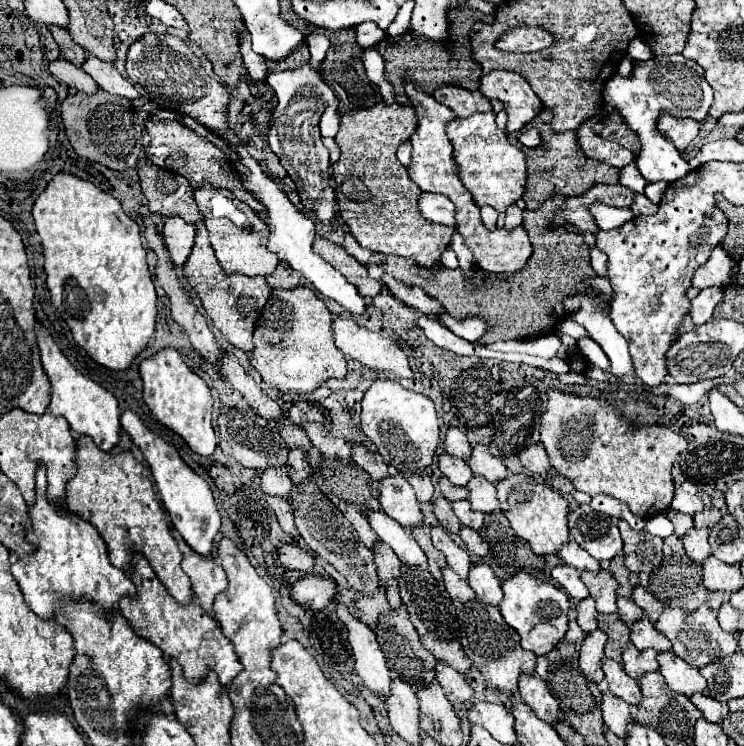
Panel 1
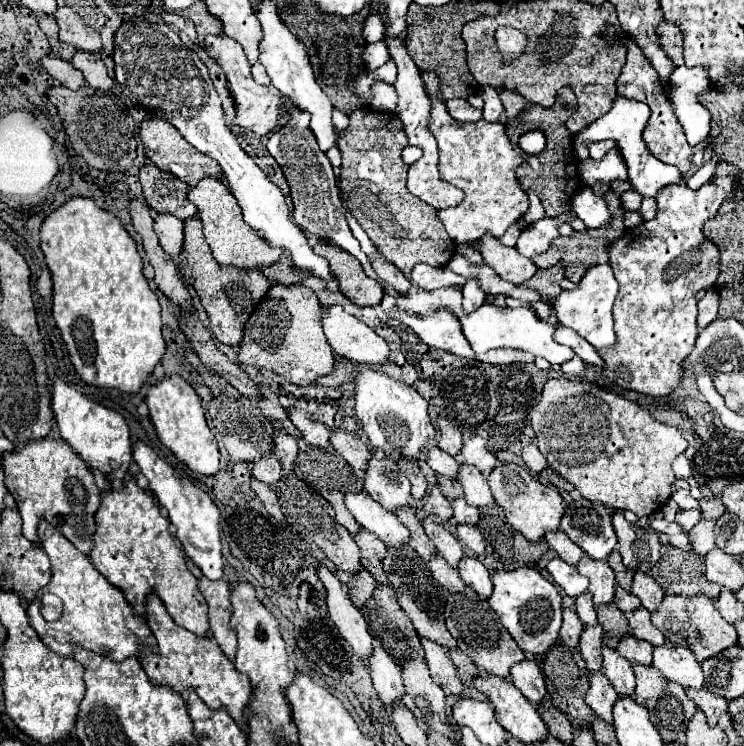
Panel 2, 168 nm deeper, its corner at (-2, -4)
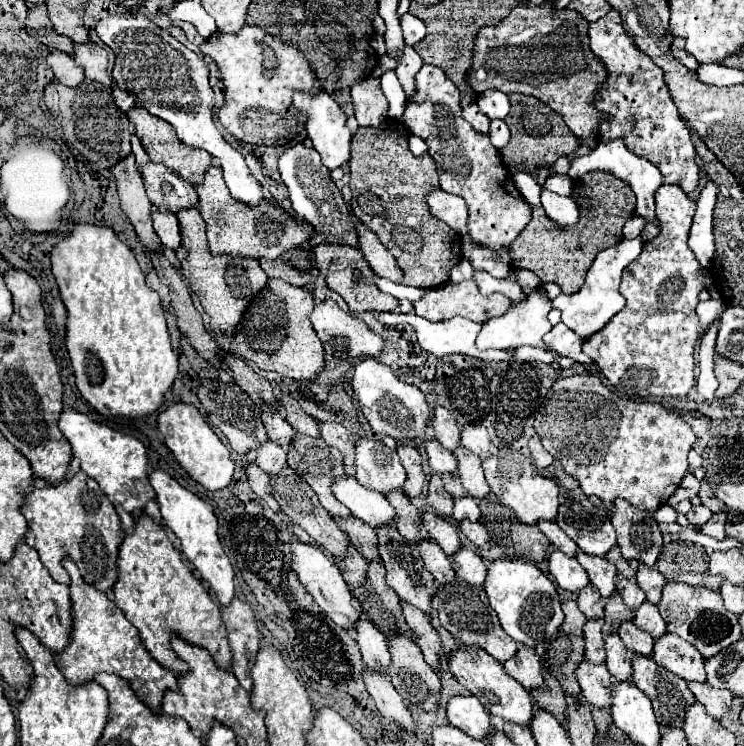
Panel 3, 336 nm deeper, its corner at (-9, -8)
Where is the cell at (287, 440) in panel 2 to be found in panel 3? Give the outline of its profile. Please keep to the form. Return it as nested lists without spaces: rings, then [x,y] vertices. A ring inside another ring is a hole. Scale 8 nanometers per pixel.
[[[265,408],[261,412],[261,418],[263,418],[263,424],[265,424],[269,440],[275,440],[279,444],[289,444],[289,440],[293,438],[295,430],[285,422],[281,412],[277,412],[275,408]]]

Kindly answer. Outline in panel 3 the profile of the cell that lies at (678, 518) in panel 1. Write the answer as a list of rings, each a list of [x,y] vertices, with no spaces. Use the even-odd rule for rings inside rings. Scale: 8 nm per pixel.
[[[699,504],[699,506],[693,506],[693,508],[689,510],[687,520],[699,528],[699,526],[703,526],[711,516],[713,516],[713,512],[711,512],[709,508],[703,508],[703,506]]]

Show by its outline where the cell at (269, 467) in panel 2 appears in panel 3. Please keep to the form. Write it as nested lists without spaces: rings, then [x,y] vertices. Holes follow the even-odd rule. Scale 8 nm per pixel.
[[[267,440],[267,442],[263,442],[259,448],[257,448],[257,464],[269,474],[269,476],[273,476],[275,472],[279,472],[279,470],[283,470],[285,466],[287,466],[287,448],[285,446],[281,446],[281,444],[277,444],[277,442],[271,442],[271,440]]]

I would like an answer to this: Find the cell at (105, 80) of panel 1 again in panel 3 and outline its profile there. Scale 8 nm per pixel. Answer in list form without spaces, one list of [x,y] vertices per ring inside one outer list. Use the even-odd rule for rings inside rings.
[[[95,42],[73,44],[73,58],[85,70],[87,78],[97,80],[105,86],[111,84],[111,78],[107,74],[107,52],[101,46]]]

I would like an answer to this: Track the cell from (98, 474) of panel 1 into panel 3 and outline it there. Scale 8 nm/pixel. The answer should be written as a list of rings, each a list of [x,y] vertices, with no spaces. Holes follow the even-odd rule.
[[[149,516],[135,522],[133,534],[127,534],[119,548],[119,580],[113,588],[115,604],[125,618],[137,628],[149,656],[173,674],[185,674],[187,664],[171,650],[171,634],[193,646],[209,650],[211,658],[221,670],[231,668],[231,648],[227,642],[227,628],[221,620],[219,606],[211,600],[205,586],[183,564],[179,550],[167,538],[163,526],[157,526]]]

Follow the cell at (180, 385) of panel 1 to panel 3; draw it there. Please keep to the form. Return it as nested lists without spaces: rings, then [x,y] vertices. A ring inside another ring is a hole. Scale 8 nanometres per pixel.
[[[177,402],[169,406],[165,412],[161,412],[157,422],[159,422],[159,432],[165,436],[167,448],[173,452],[175,460],[187,470],[187,474],[195,482],[199,482],[211,492],[217,492],[229,486],[233,478],[233,468],[235,468],[231,460],[231,452],[225,448],[219,436],[209,428],[205,418],[199,414],[199,410],[193,404]]]

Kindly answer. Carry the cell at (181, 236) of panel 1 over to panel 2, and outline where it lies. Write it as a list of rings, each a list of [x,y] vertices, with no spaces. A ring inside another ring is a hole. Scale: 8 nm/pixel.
[[[164,214],[164,216],[158,216],[158,220],[154,222],[154,230],[166,254],[170,254],[172,258],[178,258],[184,246],[184,222],[172,214]]]

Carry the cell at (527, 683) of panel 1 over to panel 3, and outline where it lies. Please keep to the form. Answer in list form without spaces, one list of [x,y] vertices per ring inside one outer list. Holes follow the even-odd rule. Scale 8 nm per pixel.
[[[519,646],[517,654],[513,658],[509,658],[503,664],[505,672],[509,676],[513,676],[519,684],[523,684],[525,688],[539,688],[543,684],[543,676],[541,676],[541,662],[539,656],[535,654],[533,648],[529,646]]]

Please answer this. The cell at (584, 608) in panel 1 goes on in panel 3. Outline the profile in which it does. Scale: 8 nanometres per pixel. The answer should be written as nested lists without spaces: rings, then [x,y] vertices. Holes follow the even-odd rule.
[[[587,584],[585,588],[579,590],[577,604],[587,618],[603,618],[603,598],[593,584]]]

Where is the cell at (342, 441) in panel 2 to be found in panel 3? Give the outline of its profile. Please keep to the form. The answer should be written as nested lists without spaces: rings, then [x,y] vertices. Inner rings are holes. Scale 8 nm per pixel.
[[[321,422],[319,424],[319,434],[321,434],[321,438],[329,446],[337,448],[343,454],[345,468],[347,470],[353,470],[355,452],[353,452],[353,436],[351,436],[351,432],[343,424],[337,424],[337,422]]]

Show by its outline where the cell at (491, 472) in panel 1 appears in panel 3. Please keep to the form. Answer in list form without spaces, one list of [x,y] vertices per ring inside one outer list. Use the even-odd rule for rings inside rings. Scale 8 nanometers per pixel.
[[[469,424],[461,430],[461,444],[469,450],[473,450],[473,454],[477,454],[481,460],[487,458],[491,454],[489,450],[489,434],[483,426],[475,426],[475,424]]]

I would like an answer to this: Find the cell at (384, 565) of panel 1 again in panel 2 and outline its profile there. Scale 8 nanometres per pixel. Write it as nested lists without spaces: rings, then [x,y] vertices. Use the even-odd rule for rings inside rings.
[[[360,530],[360,534],[356,534],[354,540],[358,542],[358,548],[362,552],[362,566],[374,576],[378,584],[390,584],[388,576],[384,574],[384,566],[382,566],[388,554],[388,548],[368,530]]]

